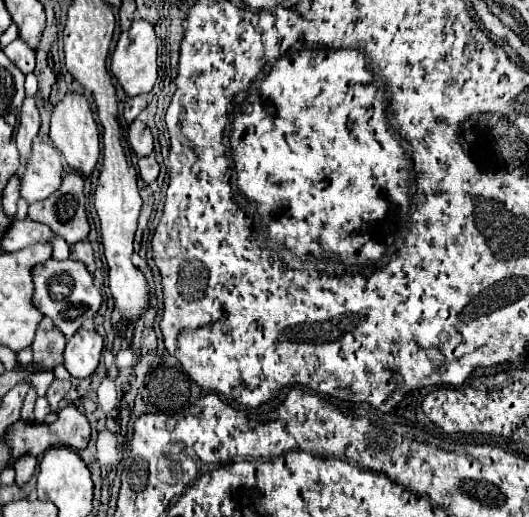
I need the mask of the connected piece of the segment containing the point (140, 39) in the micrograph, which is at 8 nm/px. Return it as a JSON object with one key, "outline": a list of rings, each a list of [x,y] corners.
{"outline":[[[134,19],[130,31],[124,31],[116,43],[116,49],[112,53],[112,61],[110,61],[110,69],[114,73],[114,77],[118,79],[118,83],[122,85],[126,97],[136,97],[142,93],[150,93],[154,83],[156,83],[156,57],[158,57],[158,49],[156,49],[156,35],[154,35],[154,27],[144,21],[144,19]]]}

